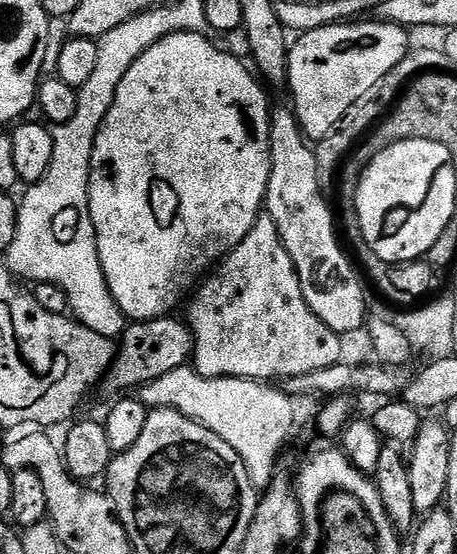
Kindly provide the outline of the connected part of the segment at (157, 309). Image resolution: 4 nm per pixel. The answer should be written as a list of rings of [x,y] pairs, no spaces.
[[[175,34],[158,40],[154,48],[146,48],[146,52],[142,52],[142,56],[134,60],[130,72],[122,76],[122,84],[118,84],[114,104],[110,104],[110,112],[106,112],[104,123],[100,125],[100,131],[94,140],[92,167],[88,170],[88,199],[90,200],[90,220],[94,220],[102,272],[106,276],[110,296],[114,296],[118,308],[122,308],[125,319],[132,322],[145,322],[171,315],[175,311],[172,309],[180,301],[181,303],[185,301],[189,291],[223,259],[224,255],[229,250],[238,248],[242,240],[246,240],[246,232],[254,228],[257,218],[265,209],[272,167],[272,145],[270,144],[272,115],[268,98],[264,95],[265,87],[257,81],[253,71],[247,65],[244,67],[243,64],[244,62],[235,53],[224,48],[219,50],[204,34]]]

